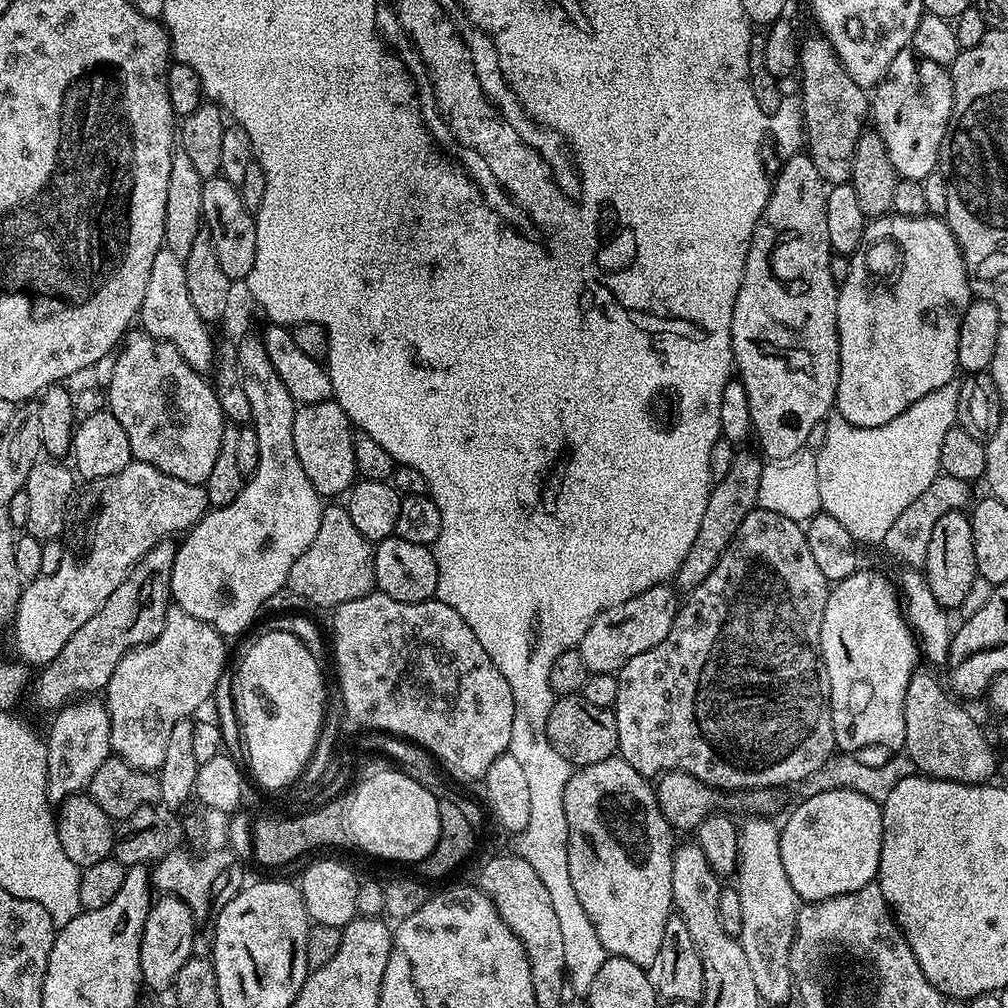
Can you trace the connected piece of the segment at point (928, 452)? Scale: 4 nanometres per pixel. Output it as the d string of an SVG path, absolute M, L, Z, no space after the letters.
M956 382L938 386L938 390L926 394L926 398L918 398L914 406L902 410L902 414L886 422L886 426L859 428L846 422L846 418L842 418L839 414L827 417L823 425L824 445L816 452L820 507L828 515L838 518L838 522L842 522L846 530L850 530L857 545L883 545L890 526L898 519L898 514L901 514L910 502L916 501L925 493L936 477L941 475L942 437L946 434L946 430L957 427L959 389L960 385Z

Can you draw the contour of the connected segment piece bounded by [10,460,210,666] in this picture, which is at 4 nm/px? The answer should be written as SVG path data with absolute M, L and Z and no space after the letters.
M141 460L128 464L118 474L91 481L87 487L84 493L79 493L80 509L76 517L74 512L67 521L66 550L62 554L61 565L49 576L39 575L25 583L16 617L12 619L10 637L12 648L17 652L13 653L29 666L43 666L58 658L58 650L70 642L70 637L85 622L90 622L90 618L98 614L102 602L106 602L106 598L110 598L110 594L114 594L122 582L126 582L130 570L156 543L175 537L175 532L187 533L210 508L204 485L182 482L182 478L162 474Z

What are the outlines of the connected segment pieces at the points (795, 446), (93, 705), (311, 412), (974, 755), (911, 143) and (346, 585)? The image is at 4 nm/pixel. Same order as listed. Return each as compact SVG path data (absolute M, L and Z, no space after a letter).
M796 152L789 156L792 157L781 166L780 173L777 176L775 173L766 210L762 210L762 218L756 223L732 319L734 372L749 398L754 440L760 443L759 451L769 461L805 451L807 444L804 443L811 438L816 423L818 428L833 411L840 377L840 335L836 325L838 285L830 278L834 253L830 234L826 234L829 185L824 183L807 153Z
M81 698L65 704L55 713L52 725L48 728L46 743L46 794L48 803L58 806L66 798L79 796L88 783L98 774L98 766L106 762L112 752L110 742L110 718L108 706L100 698Z
M335 399L297 407L294 414L294 450L298 453L298 462L302 462L302 470L306 470L306 478L310 478L314 490L321 498L343 497L357 479L356 440L352 432L352 421Z
M917 672L912 676L903 702L905 755L921 775L959 784L985 784L995 775L998 758L973 716L955 702L930 675Z
M915 51L900 52L894 62L890 62L888 73L876 85L870 96L870 120L874 131L886 142L886 154L890 154L890 162L894 162L897 177L902 180L924 181L932 172L937 171L940 162L940 147L950 122L952 113L952 73L947 68L938 66L938 62L930 62L916 55Z
M332 502L325 507L322 522L318 522L318 534L314 534L314 542L310 542L302 558L290 566L287 582L294 595L327 610L334 610L342 602L354 602L354 598L367 596L376 582L373 545L358 534L347 507L340 505L339 508L336 504L339 503Z

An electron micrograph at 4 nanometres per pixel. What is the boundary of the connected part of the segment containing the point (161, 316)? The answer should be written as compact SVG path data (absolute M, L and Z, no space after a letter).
M166 247L161 248L154 258L154 267L150 269L150 282L146 282L146 298L142 298L138 324L154 339L173 344L178 354L182 354L182 358L190 362L195 372L208 374L213 371L216 344L208 333L209 325L190 302L190 293L186 291L184 261L178 258L178 254L170 254Z

